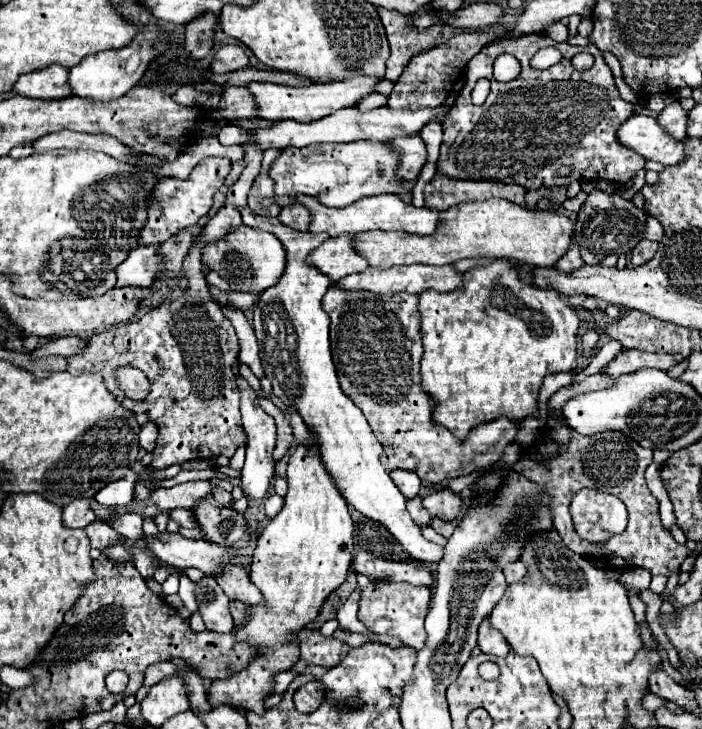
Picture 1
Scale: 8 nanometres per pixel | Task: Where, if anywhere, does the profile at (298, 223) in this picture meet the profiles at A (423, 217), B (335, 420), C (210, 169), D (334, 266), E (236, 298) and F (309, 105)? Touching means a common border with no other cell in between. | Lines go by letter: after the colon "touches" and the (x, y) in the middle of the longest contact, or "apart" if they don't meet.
A: touches (309, 212)
B: touches (290, 226)
C: apart
D: apart
E: apart
F: apart

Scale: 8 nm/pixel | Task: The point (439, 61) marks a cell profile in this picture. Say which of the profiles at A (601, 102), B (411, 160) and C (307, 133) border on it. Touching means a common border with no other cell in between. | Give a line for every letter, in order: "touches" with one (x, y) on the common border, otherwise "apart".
A: touches (477, 53)
B: apart
C: touches (417, 109)

